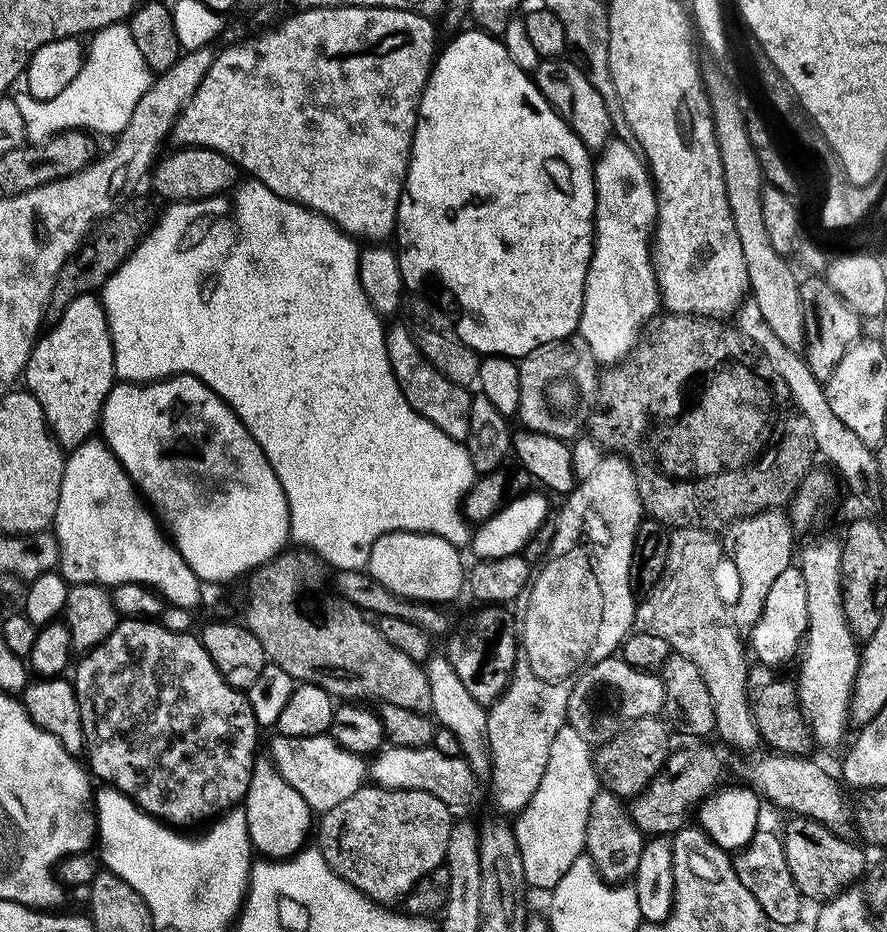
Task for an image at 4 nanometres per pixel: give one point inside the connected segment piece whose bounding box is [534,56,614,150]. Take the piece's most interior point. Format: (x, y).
(560, 80)

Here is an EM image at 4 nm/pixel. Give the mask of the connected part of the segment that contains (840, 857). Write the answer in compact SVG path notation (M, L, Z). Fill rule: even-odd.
M797 815L790 820L788 829L782 832L784 854L787 859L795 856L788 869L805 901L831 900L838 893L851 889L855 885L852 883L855 880L857 883L863 877L866 863L864 864L864 852L859 848L859 843L843 840L826 826L805 816Z

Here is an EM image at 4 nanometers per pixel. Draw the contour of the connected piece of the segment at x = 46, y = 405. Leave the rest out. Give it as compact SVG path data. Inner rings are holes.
M95 295L74 298L57 320L60 321L49 332L47 329L32 347L22 384L38 398L56 443L61 449L71 450L97 431L100 412L117 375L108 316Z

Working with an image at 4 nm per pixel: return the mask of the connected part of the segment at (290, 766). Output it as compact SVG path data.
M278 734L274 738L268 753L272 763L281 778L302 794L314 812L323 814L338 806L363 787L367 779L367 761L359 753L342 747L331 735L294 738Z

